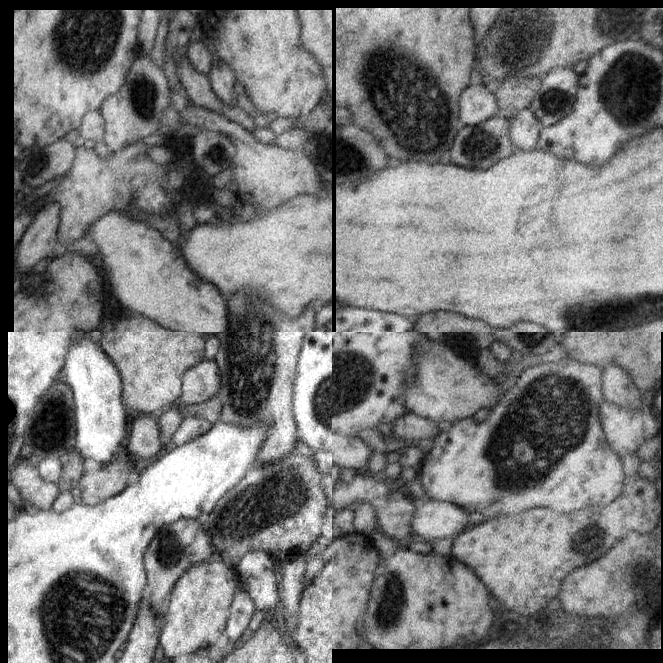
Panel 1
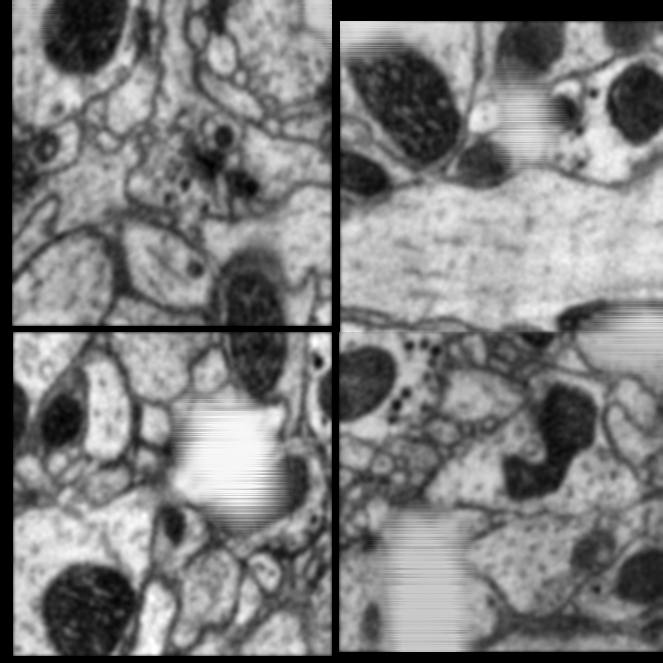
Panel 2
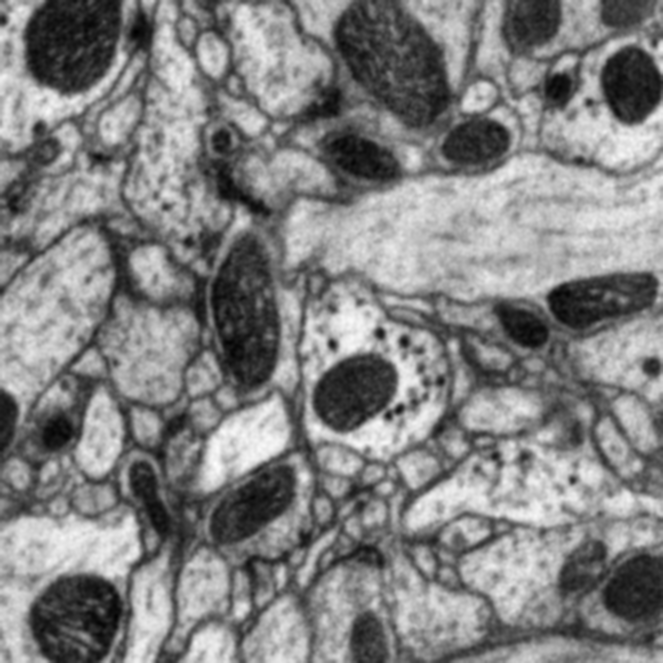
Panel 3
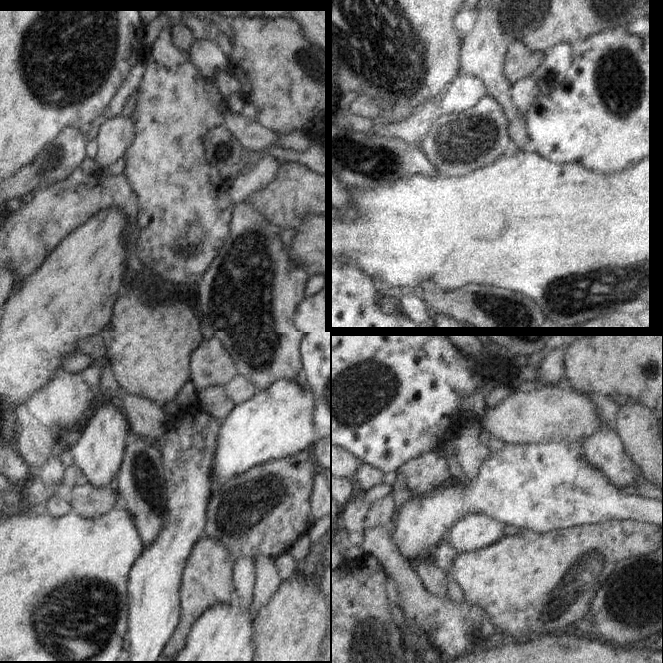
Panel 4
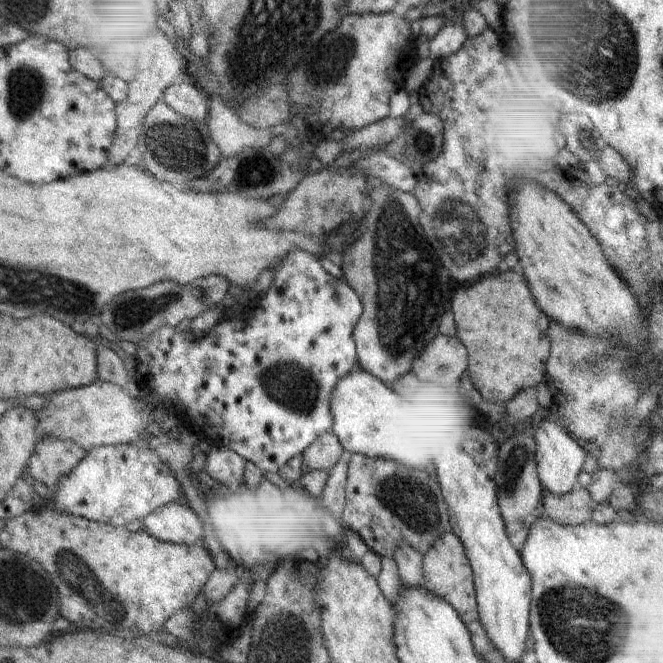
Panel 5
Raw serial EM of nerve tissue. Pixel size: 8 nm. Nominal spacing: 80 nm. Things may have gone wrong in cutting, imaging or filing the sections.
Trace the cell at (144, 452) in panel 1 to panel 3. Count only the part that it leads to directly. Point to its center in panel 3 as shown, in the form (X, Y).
(146, 426)

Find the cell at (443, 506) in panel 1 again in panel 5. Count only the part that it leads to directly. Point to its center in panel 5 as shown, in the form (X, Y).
(175, 524)

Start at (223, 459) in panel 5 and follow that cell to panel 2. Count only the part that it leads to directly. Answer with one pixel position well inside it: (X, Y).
(421, 458)

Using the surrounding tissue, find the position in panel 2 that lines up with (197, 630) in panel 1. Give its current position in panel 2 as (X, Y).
(201, 623)

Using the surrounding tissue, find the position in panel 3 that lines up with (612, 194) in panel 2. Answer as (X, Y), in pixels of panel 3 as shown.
(604, 174)

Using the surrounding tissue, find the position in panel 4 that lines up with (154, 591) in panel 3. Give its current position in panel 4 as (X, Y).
(152, 588)

